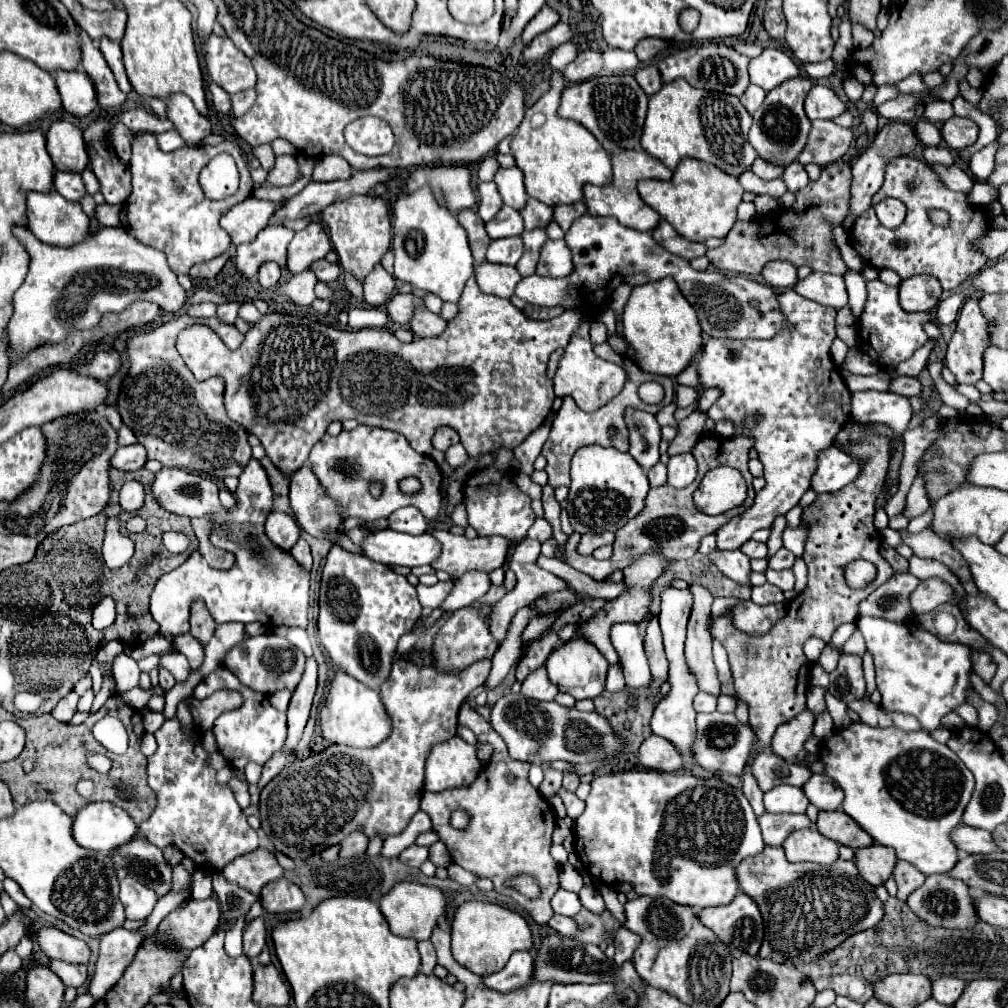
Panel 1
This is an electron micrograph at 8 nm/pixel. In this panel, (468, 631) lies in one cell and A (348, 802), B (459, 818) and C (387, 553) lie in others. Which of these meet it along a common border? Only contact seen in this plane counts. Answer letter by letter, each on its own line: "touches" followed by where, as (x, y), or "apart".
A: touches (459, 669)
B: apart
C: apart

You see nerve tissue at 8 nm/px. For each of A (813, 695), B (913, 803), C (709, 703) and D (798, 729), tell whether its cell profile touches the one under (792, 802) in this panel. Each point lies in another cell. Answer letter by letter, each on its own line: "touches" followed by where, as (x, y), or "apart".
A: apart
B: apart
C: apart
D: apart

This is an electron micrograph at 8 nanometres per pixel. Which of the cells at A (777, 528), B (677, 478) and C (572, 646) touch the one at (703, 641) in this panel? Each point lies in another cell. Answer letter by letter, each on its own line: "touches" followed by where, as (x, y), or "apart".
A: apart
B: apart
C: apart

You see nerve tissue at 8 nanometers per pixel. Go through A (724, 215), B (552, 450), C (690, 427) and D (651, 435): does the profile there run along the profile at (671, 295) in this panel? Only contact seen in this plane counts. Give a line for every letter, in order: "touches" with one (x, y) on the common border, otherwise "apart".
A: apart
B: touches (650, 372)
C: apart
D: apart

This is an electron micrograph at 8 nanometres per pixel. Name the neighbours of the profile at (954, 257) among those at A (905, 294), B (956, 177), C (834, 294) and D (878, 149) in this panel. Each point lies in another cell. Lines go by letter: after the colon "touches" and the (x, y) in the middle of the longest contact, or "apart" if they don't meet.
A: touches (928, 275)
B: touches (943, 185)
C: apart
D: touches (883, 175)

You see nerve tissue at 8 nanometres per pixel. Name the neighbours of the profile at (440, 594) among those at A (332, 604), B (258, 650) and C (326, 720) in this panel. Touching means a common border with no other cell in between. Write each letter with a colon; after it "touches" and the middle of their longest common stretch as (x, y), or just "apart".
A: touches (418, 598)
B: apart
C: apart

